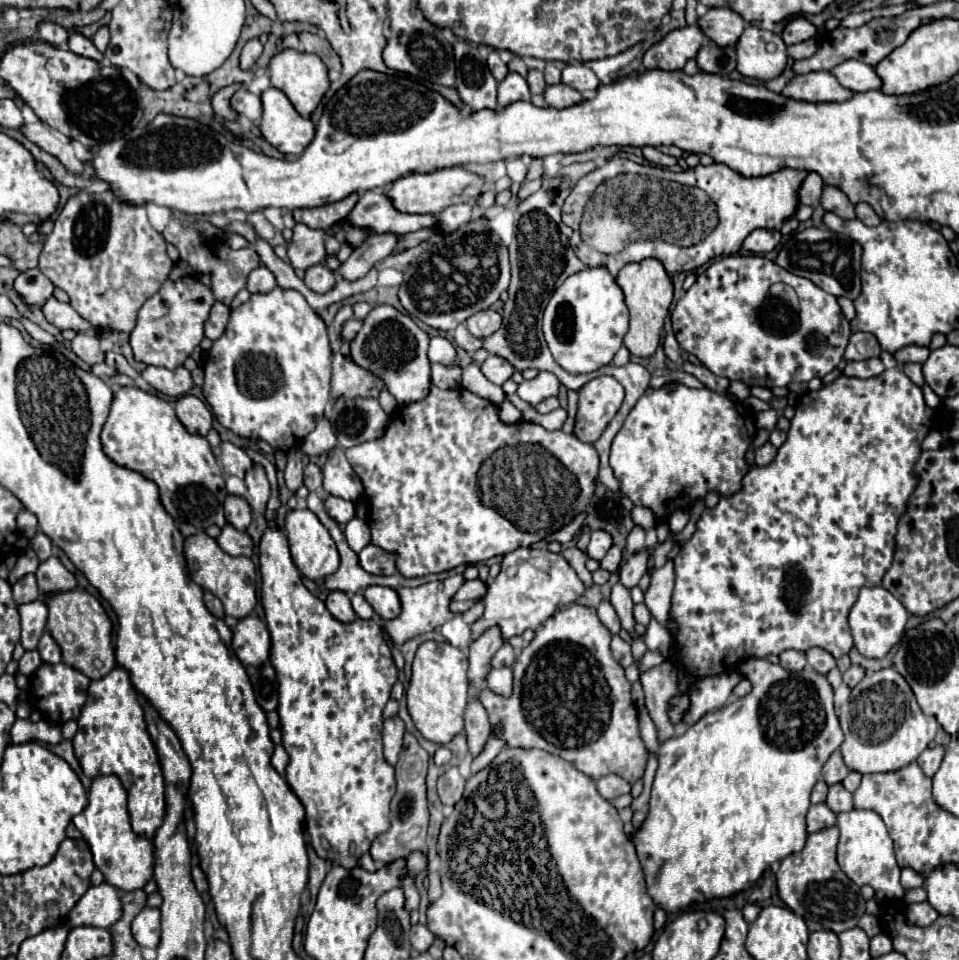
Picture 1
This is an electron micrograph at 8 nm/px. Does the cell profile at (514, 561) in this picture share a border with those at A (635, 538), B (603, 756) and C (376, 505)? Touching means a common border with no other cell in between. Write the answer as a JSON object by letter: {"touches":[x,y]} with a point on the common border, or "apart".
{"A":"apart","B":{"touches":[556,613]},"C":{"touches":[516,549]}}

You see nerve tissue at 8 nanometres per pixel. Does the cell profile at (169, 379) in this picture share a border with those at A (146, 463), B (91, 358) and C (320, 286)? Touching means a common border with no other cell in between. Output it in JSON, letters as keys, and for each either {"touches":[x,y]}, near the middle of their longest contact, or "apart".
{"A":{"touches":[160,395]},"B":"apart","C":"apart"}

